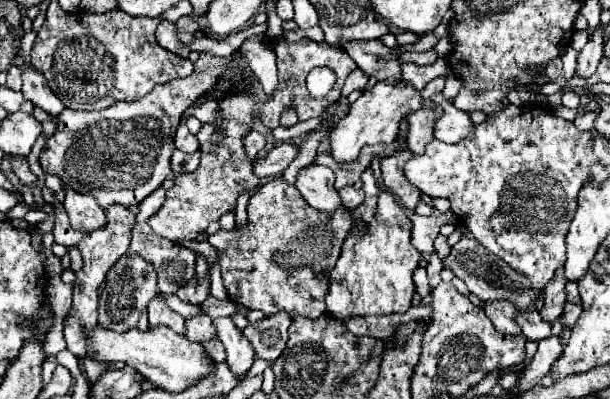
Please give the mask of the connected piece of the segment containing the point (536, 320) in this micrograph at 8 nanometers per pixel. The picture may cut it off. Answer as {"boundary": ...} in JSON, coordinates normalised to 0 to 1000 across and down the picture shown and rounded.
{"boundary":[[[870,779],[870,784],[848,784],[844,789],[844,810],[851,815],[854,835],[861,835],[861,845],[867,855],[887,855],[893,845],[900,845],[903,835],[903,810],[893,810],[884,784]]]}

